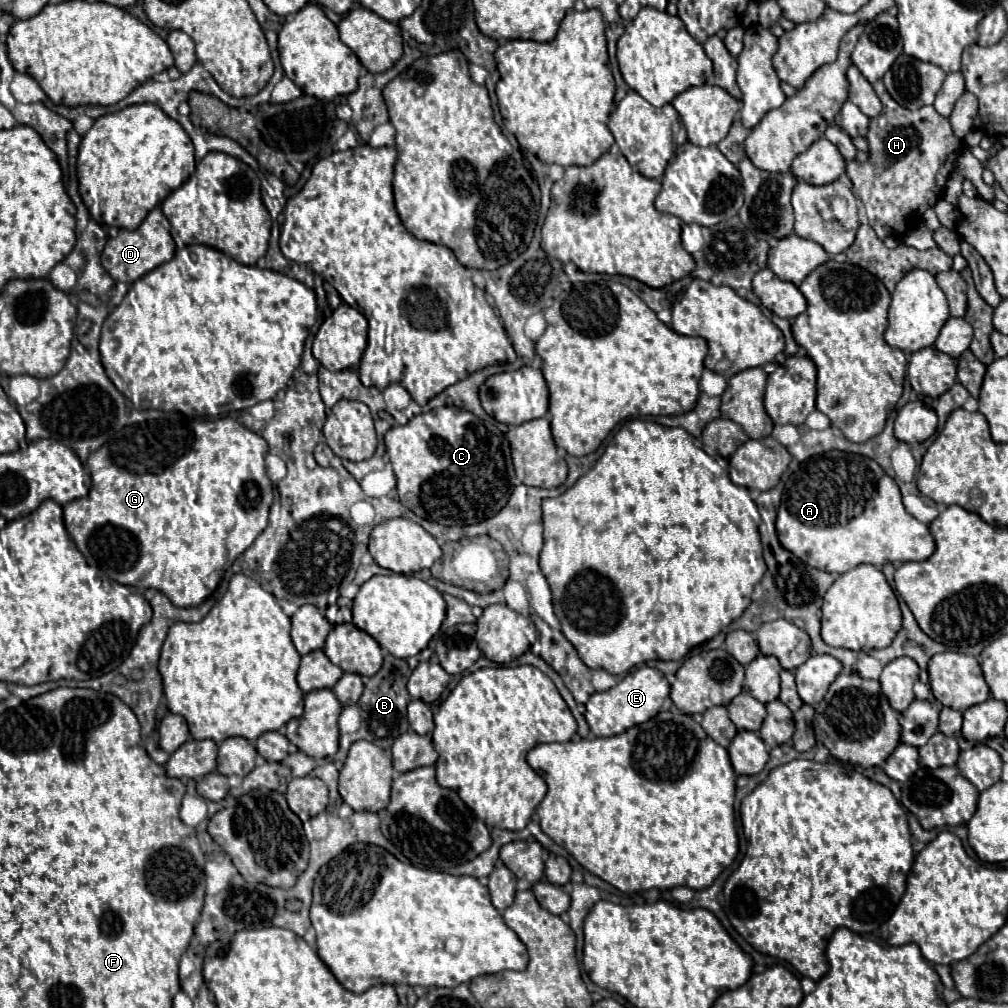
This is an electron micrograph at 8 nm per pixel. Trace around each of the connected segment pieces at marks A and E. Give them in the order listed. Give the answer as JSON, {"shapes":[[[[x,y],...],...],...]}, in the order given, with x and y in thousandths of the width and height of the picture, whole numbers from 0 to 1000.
{"shapes":[[[[836,447],[809,451],[793,461],[793,465],[779,479],[769,524],[779,545],[801,561],[822,568],[838,568],[854,559],[874,563],[876,559],[918,557],[928,547],[928,537],[922,523],[898,507],[888,475],[882,473],[866,455]]],[[[634,662],[626,666],[618,676],[614,676],[608,684],[598,688],[588,688],[582,695],[582,707],[580,713],[586,721],[586,727],[590,731],[608,731],[614,727],[620,727],[622,723],[636,719],[650,711],[658,699],[658,695],[664,691],[664,678],[660,670],[650,662]]]]}

